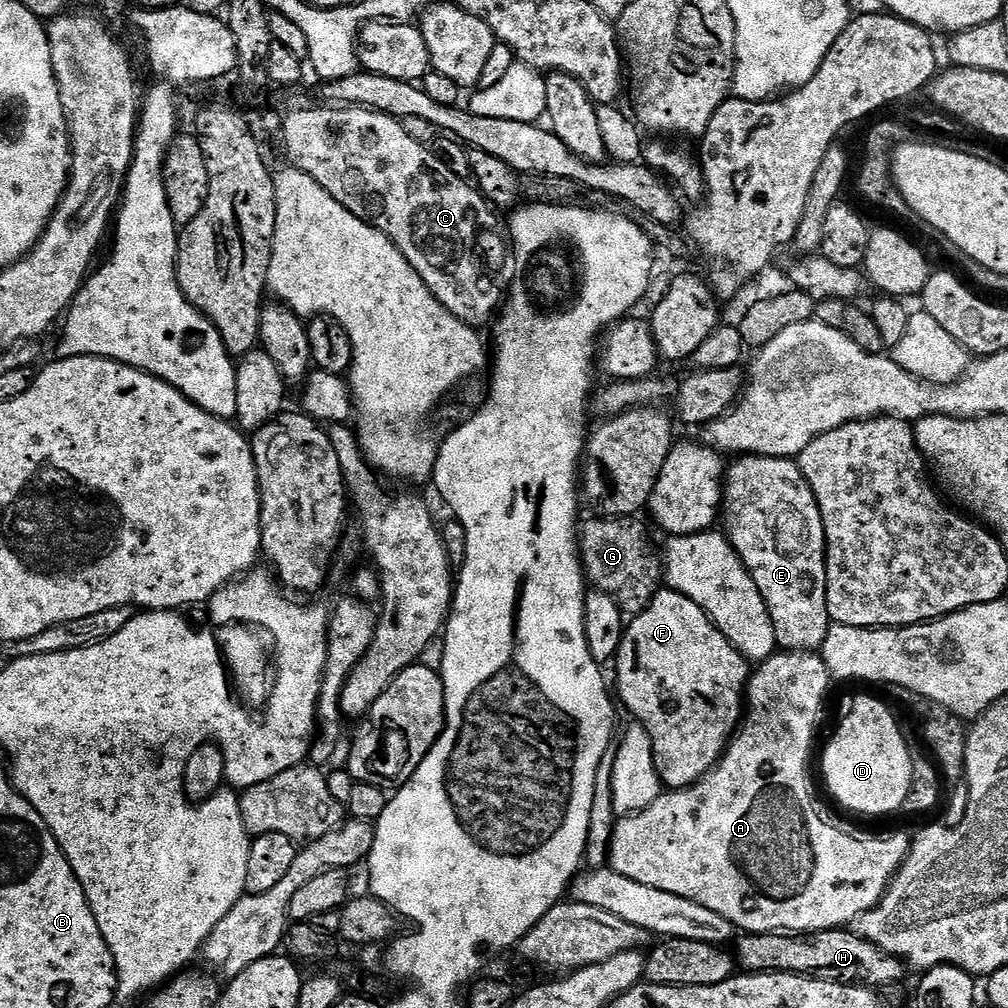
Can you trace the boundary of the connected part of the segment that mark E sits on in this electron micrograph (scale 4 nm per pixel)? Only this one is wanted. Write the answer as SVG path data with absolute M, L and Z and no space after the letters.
M741 455L727 465L722 481L723 535L746 566L758 594L766 602L770 622L774 626L777 649L786 652L816 652L823 649L830 627L826 602L826 554L824 527L818 502L795 459L782 456Z

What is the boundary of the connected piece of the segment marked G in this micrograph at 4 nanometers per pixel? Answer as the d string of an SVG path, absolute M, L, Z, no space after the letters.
M595 518L579 525L578 555L584 570L587 583L595 591L610 594L620 603L621 612L629 617L642 614L657 592L662 588L662 560L659 555L652 553L652 544L644 533L644 524L640 518Z

